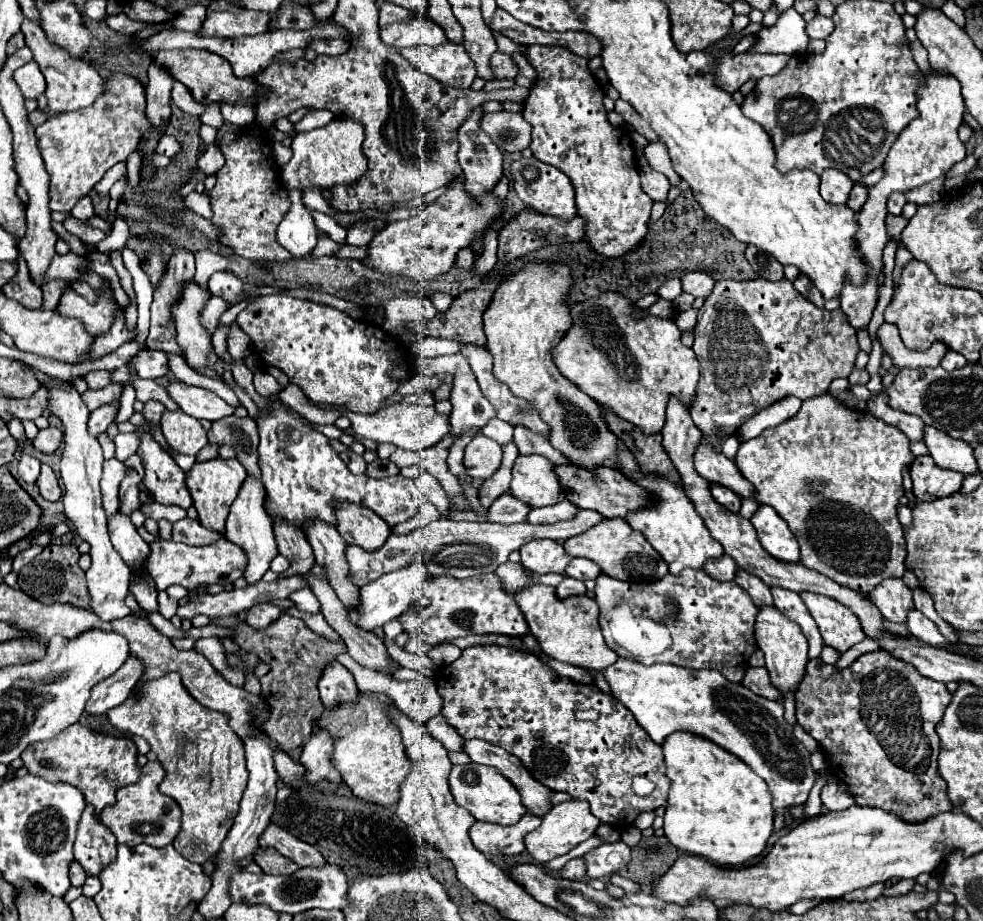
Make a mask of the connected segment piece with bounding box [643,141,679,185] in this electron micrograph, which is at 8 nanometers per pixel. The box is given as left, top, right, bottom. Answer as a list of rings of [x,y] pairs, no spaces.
[[[661,141],[649,143],[643,153],[645,153],[647,161],[649,161],[649,167],[657,167],[657,171],[663,173],[671,181],[671,185],[679,183],[679,177],[675,175],[675,169],[673,169],[671,159],[669,159],[669,153],[665,151],[665,145]]]

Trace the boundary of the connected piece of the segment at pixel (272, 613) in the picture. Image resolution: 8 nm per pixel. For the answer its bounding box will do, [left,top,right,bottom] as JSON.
[247,601,281,629]

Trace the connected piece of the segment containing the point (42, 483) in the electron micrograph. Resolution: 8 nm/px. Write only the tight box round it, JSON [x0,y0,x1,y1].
[35,463,61,501]

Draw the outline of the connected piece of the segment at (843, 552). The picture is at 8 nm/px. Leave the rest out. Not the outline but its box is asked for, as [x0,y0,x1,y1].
[735,395,915,593]

